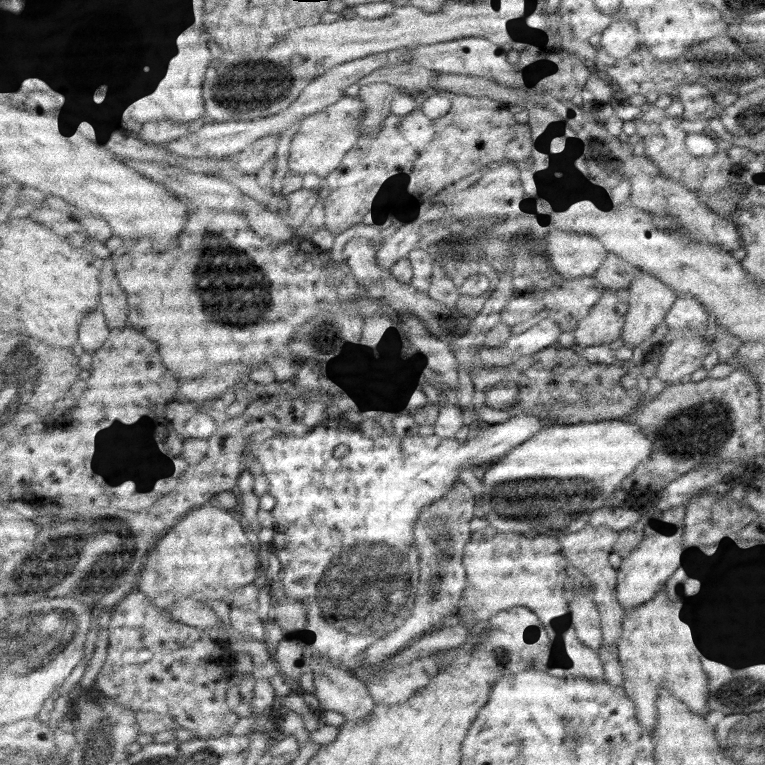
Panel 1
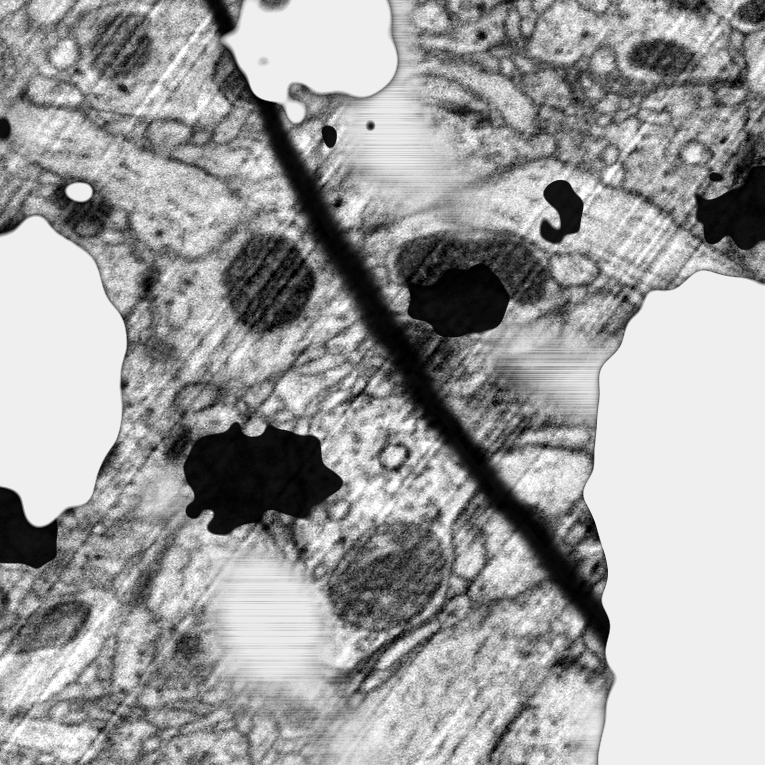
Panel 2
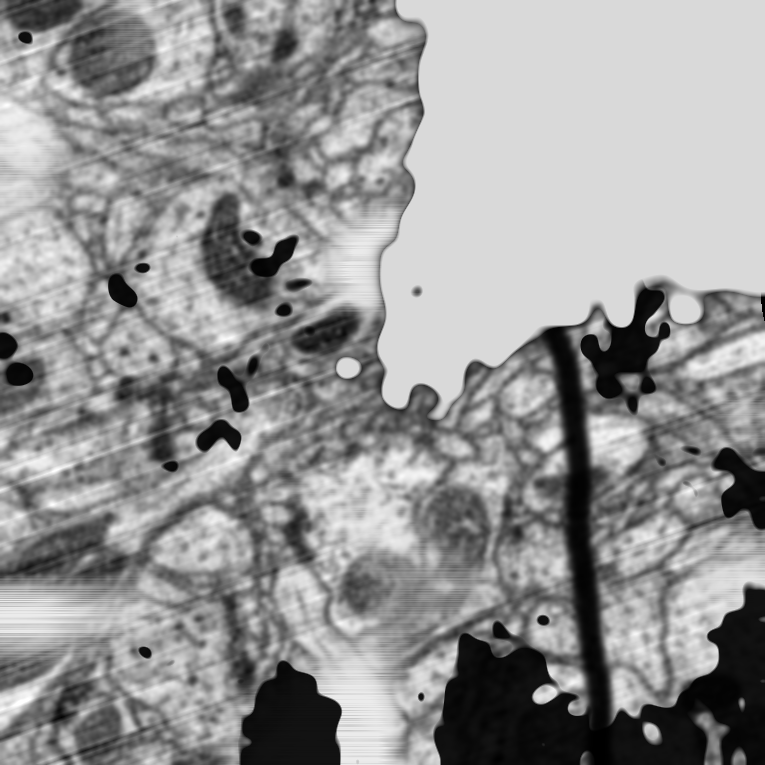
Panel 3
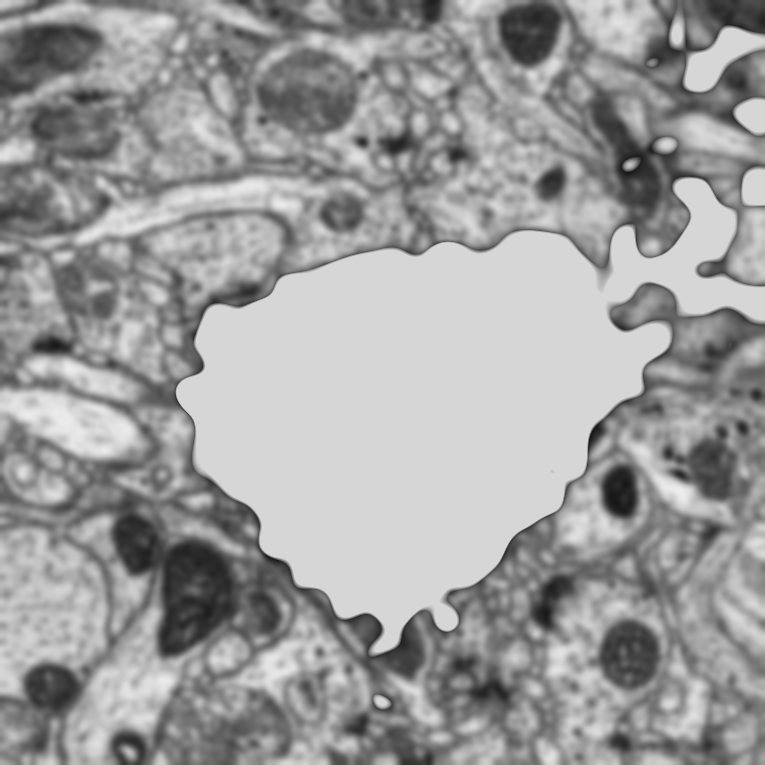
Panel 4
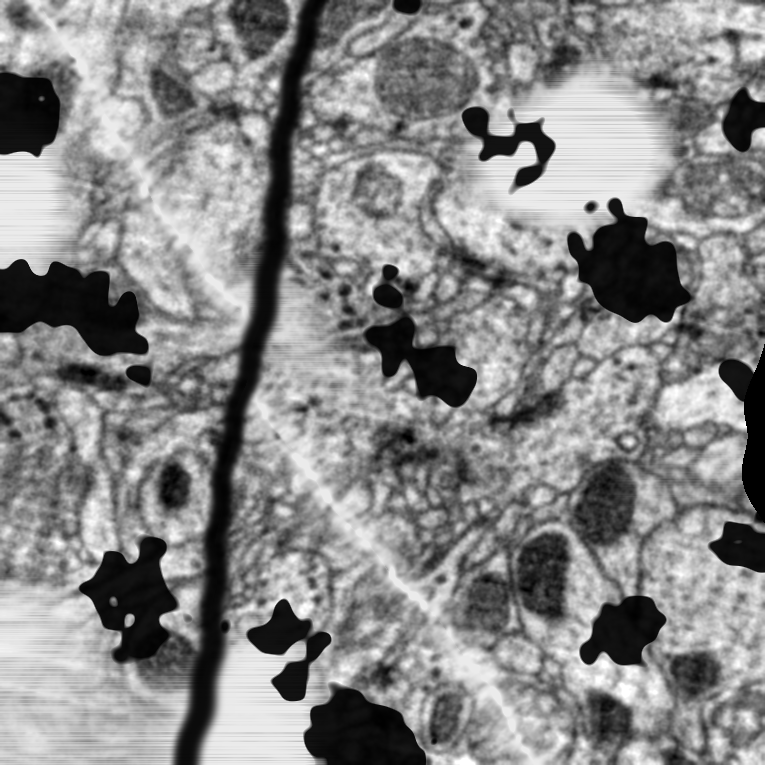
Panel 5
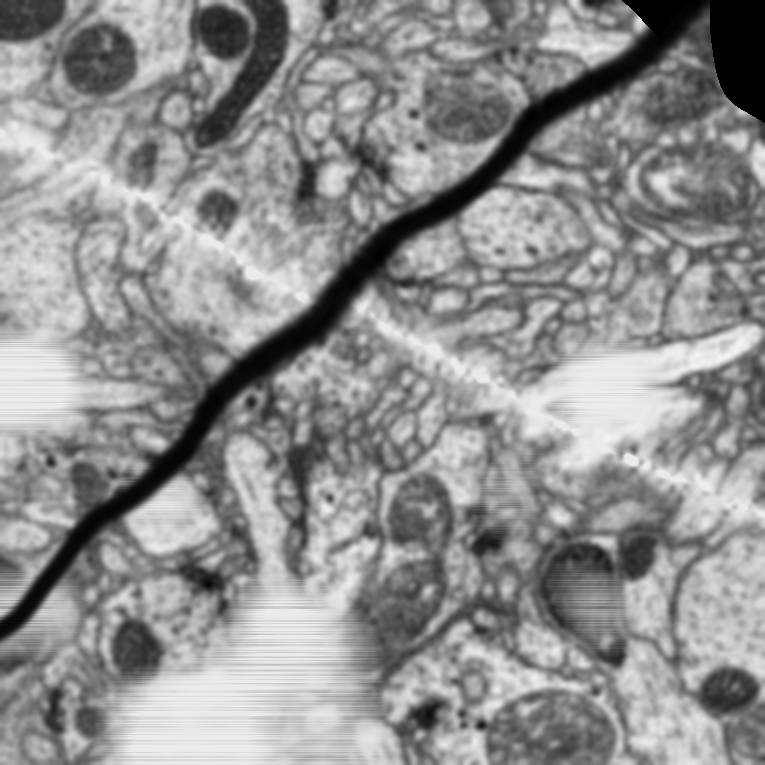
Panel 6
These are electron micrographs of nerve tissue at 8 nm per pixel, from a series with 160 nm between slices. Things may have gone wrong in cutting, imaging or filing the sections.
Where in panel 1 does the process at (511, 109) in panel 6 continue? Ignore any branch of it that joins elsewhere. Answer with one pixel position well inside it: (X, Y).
(414, 155)

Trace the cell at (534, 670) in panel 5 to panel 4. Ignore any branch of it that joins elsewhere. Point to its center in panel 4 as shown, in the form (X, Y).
(227, 653)

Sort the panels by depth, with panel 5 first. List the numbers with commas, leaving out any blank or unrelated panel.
5, 4, 6, 3, 1, 2

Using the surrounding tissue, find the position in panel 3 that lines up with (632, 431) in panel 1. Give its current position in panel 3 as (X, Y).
(603, 437)

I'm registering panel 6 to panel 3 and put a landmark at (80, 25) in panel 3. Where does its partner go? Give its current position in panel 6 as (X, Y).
(69, 32)

